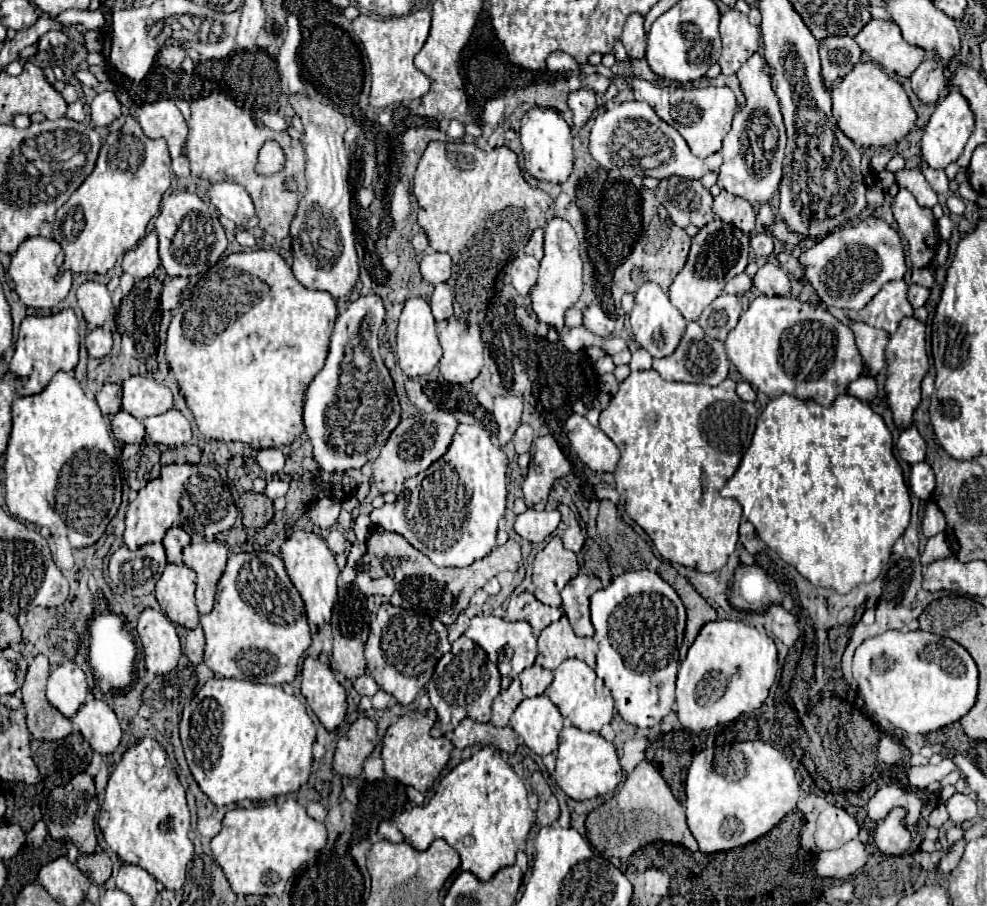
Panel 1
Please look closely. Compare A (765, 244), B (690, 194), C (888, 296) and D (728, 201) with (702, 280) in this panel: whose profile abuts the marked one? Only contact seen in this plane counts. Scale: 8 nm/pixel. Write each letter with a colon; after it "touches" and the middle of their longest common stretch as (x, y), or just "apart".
A: touches (749, 245)
B: touches (707, 223)
C: apart
D: touches (732, 224)

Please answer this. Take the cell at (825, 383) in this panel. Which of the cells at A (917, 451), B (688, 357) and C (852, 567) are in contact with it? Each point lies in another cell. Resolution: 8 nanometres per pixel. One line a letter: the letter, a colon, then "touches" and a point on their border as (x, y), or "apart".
A: apart
B: touches (726, 354)
C: touches (808, 399)

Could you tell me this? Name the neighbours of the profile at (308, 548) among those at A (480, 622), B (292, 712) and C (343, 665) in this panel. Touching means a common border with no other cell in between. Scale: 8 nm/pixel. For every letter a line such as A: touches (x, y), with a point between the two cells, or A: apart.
A: apart
B: apart
C: touches (334, 603)

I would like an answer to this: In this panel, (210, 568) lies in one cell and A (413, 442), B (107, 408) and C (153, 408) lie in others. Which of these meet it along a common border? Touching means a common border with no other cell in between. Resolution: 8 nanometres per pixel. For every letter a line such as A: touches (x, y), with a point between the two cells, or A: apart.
A: apart
B: apart
C: apart

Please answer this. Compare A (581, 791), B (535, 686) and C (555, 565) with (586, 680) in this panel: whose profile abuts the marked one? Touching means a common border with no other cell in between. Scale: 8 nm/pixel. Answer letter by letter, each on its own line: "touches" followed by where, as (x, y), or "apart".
A: touches (581, 729)
B: touches (550, 683)
C: apart

